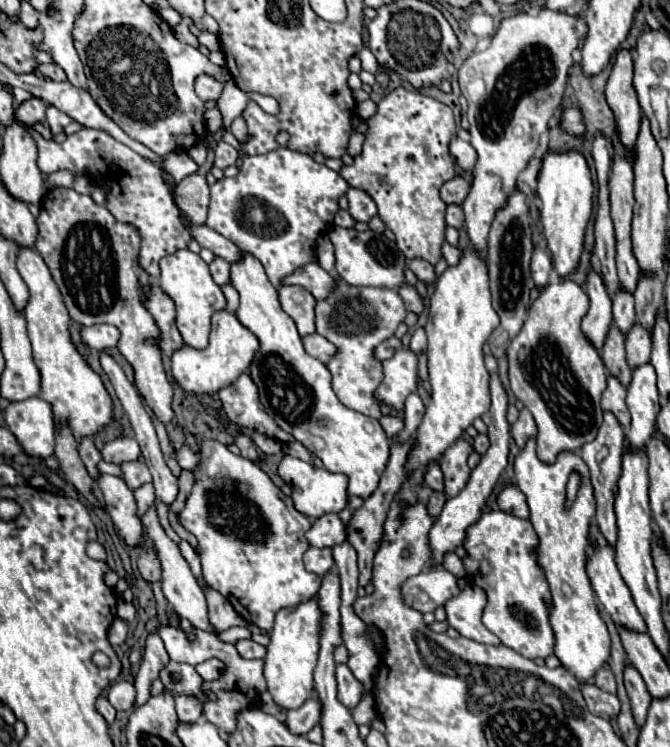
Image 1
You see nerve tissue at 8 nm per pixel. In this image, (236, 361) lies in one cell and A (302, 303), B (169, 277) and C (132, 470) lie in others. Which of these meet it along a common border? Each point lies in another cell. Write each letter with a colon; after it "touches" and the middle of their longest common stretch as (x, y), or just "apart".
A: apart
B: touches (209, 332)
C: apart

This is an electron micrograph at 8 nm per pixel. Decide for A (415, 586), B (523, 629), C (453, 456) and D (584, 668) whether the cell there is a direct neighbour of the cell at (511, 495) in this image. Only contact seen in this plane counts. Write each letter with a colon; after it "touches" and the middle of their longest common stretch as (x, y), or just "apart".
A: apart
B: touches (512, 513)
C: apart
D: touches (525, 498)

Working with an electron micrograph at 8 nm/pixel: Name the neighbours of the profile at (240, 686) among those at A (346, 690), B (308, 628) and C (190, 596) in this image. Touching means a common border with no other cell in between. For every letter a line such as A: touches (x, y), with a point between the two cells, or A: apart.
A: apart
B: touches (263, 674)
C: touches (204, 630)

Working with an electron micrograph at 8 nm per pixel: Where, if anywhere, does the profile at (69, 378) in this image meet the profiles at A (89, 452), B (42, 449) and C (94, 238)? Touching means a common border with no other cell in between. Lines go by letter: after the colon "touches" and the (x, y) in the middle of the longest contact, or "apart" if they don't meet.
A: touches (85, 437)
B: touches (52, 409)
C: touches (54, 281)

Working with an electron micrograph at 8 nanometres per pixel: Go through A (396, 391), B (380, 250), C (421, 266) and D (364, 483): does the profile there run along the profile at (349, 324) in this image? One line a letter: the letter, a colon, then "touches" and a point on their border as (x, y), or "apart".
A: touches (379, 384)
B: touches (365, 285)
C: apart
D: touches (341, 401)

